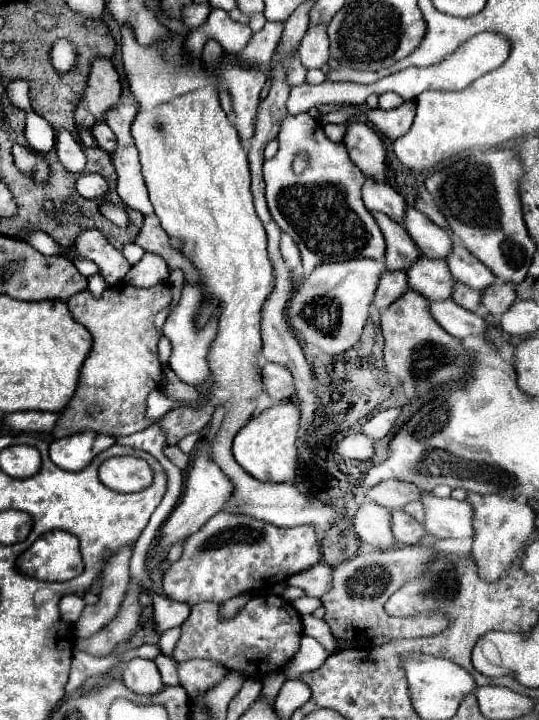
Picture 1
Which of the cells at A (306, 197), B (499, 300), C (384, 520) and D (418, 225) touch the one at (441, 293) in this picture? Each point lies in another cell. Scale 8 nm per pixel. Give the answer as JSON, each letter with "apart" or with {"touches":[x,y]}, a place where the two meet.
{"A":"apart","B":"apart","C":"apart","D":{"touches":[433,258]}}

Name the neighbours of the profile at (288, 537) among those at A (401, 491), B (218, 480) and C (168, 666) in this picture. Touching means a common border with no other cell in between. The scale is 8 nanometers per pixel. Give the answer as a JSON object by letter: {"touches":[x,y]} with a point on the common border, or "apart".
{"A":"apart","B":{"touches":[205,523]},"C":"apart"}

